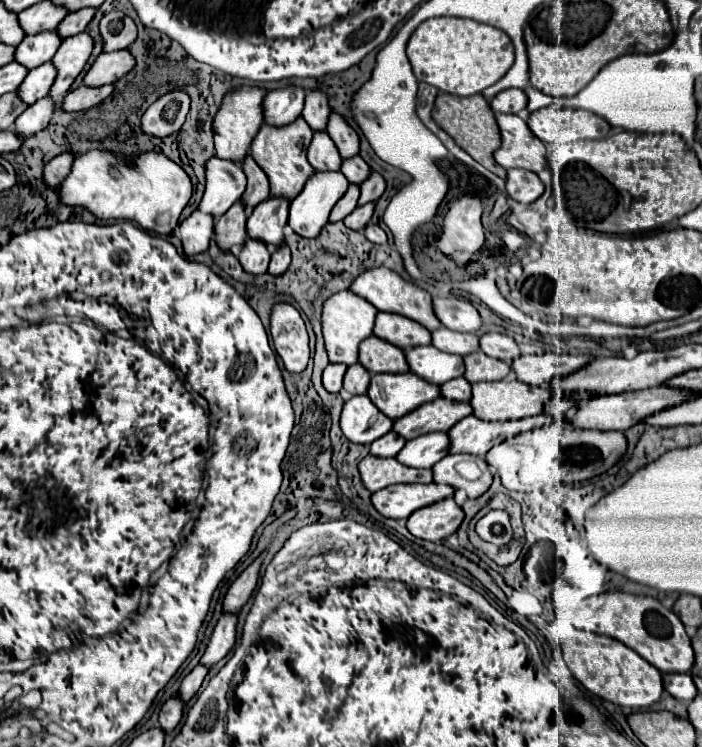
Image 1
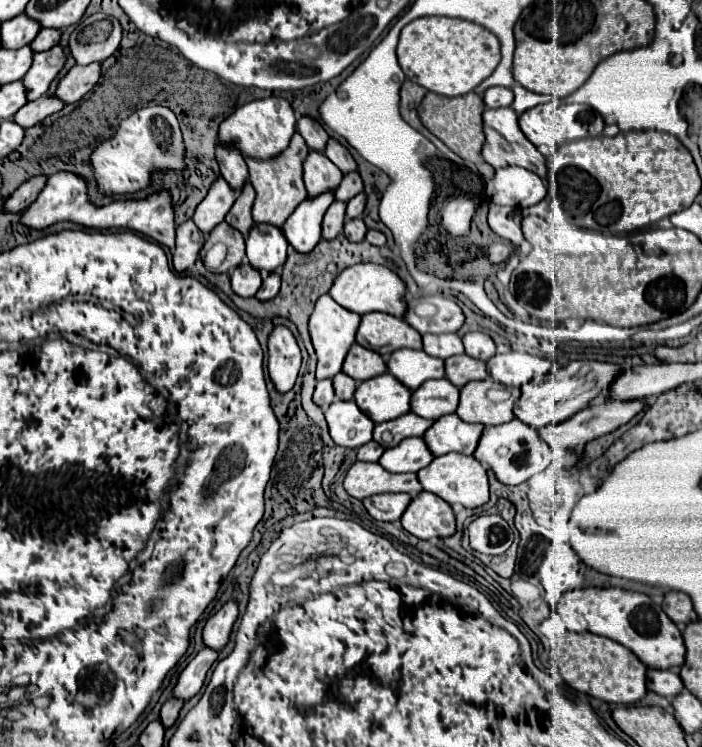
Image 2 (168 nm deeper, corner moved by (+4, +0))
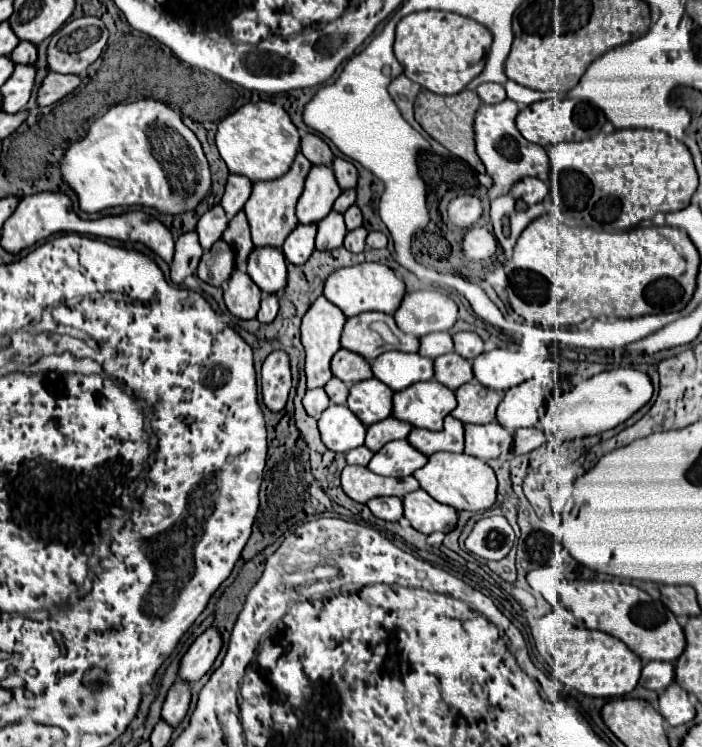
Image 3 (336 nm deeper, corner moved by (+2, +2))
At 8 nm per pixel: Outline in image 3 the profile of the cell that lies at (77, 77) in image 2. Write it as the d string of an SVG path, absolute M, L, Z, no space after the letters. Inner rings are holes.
M48 74L40 88L38 88L38 106L52 106L56 104L58 100L62 100L66 94L70 94L76 86L80 84L80 78L78 76L64 76L64 74Z

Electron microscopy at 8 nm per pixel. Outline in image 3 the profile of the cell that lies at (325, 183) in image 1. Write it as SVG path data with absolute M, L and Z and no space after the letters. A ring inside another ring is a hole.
M298 226L282 246L286 262L294 266L304 264L308 256L314 252L314 238L316 238L316 226Z

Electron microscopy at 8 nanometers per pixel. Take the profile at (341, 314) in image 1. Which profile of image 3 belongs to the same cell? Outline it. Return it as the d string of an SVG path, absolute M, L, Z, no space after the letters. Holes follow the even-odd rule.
M320 296L310 310L304 314L302 318L302 328L300 328L300 340L306 352L306 360L304 360L304 372L306 372L306 388L322 388L330 378L332 372L328 370L328 362L332 360L332 354L336 354L336 350L340 348L340 330L346 322L346 316L342 314L340 308L336 308L332 302L328 302L324 296Z

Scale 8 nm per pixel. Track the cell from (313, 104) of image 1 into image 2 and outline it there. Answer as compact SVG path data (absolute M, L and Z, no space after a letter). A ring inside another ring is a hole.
M302 116L298 120L298 132L304 136L306 144L312 148L312 150L318 150L322 152L324 146L326 146L326 140L330 138L324 130L324 126L318 122L318 120L312 120L308 116Z

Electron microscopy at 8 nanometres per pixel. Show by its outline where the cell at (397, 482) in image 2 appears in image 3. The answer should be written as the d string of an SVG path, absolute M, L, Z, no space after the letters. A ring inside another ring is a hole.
M346 466L340 474L342 490L360 504L366 504L378 496L398 496L404 498L408 492L418 490L414 476L408 478L386 478L372 474L366 466Z

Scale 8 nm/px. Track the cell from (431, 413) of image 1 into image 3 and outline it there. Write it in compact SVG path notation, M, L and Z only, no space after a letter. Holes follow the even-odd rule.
M384 418L382 422L376 422L376 424L368 426L364 446L368 446L372 452L378 452L384 444L388 444L392 440L406 438L410 430L412 430L410 424L404 424L404 422L394 420L394 418Z

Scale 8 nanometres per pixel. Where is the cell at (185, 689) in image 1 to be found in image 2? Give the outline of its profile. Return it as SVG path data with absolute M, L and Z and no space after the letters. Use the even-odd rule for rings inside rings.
M172 696L172 698L168 698L168 700L164 702L162 712L160 712L160 720L162 720L162 724L164 724L166 728L170 728L170 726L176 722L182 706L184 706L182 698L176 698L176 696Z

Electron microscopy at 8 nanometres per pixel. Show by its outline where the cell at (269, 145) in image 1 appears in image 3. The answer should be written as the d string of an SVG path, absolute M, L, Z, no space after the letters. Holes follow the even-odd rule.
M298 154L296 160L292 162L290 170L284 176L280 176L276 180L268 180L268 182L256 182L252 186L252 196L248 198L248 202L244 206L244 214L248 218L252 242L256 248L266 248L266 246L282 248L288 234L298 226L294 208L296 208L296 202L302 194L304 180L306 180L310 168L312 168L312 164L304 158L304 154Z

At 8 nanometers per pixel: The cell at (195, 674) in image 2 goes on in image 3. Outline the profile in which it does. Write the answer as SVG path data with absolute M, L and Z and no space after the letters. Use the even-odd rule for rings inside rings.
M176 684L170 688L166 702L162 706L162 720L170 728L176 728L186 716L188 704L190 704L190 690L192 686L176 686Z

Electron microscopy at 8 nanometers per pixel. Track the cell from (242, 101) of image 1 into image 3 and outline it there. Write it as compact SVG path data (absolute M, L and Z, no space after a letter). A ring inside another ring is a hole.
M230 174L224 198L220 202L222 208L224 208L224 212L226 212L226 216L228 216L228 220L232 220L244 208L246 200L250 198L250 190L252 190L252 184L246 182L244 176Z

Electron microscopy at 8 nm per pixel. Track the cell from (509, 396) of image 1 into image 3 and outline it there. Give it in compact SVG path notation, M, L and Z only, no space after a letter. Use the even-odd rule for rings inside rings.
M468 382L456 390L458 406L450 412L456 420L464 424L488 424L496 418L496 406L500 404L500 394L480 386L480 382Z

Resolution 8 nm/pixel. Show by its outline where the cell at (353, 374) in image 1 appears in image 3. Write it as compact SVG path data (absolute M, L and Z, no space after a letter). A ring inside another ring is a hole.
M332 378L332 380L324 386L324 392L328 394L328 398L330 398L332 404L346 404L348 386L346 386L344 382L340 382L338 378Z

